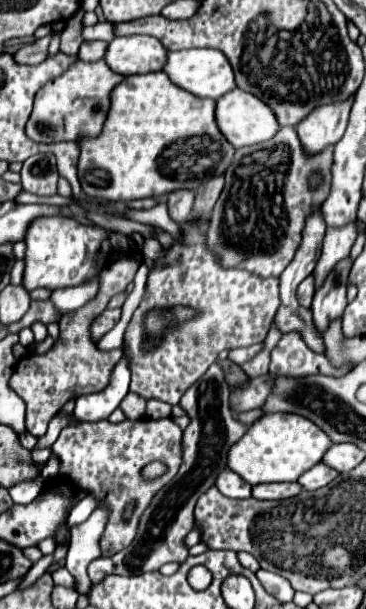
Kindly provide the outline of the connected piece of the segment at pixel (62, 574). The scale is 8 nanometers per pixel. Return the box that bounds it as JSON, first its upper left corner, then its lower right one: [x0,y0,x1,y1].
[52,567,75,588]

